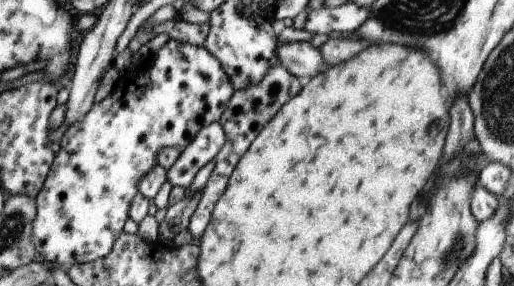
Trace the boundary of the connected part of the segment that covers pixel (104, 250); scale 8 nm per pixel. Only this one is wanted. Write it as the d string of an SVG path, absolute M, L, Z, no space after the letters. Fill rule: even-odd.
M168 40L167 43L155 52L155 54L149 54L145 56L143 60L137 58L137 66L135 68L128 67L125 72L119 75L115 89L109 94L102 102L93 103L93 108L81 118L77 120L73 126L70 126L63 134L63 137L56 147L56 155L53 159L50 171L45 178L42 188L39 190L36 196L36 213L33 221L33 242L35 250L39 252L39 255L46 261L60 265L66 270L73 265L85 264L87 262L93 262L97 259L102 259L111 252L115 241L123 233L123 226L125 226L125 220L129 217L129 208L131 208L131 202L133 198L137 196L139 182L143 179L143 176L157 165L155 160L157 154L163 150L163 148L178 147L184 148L188 145L197 133L208 124L219 121L223 111L227 108L229 99L234 93L233 84L227 80L227 74L223 72L223 66L219 64L219 60L207 52L203 45L193 46L192 44L181 44L181 42L175 42L175 40Z

